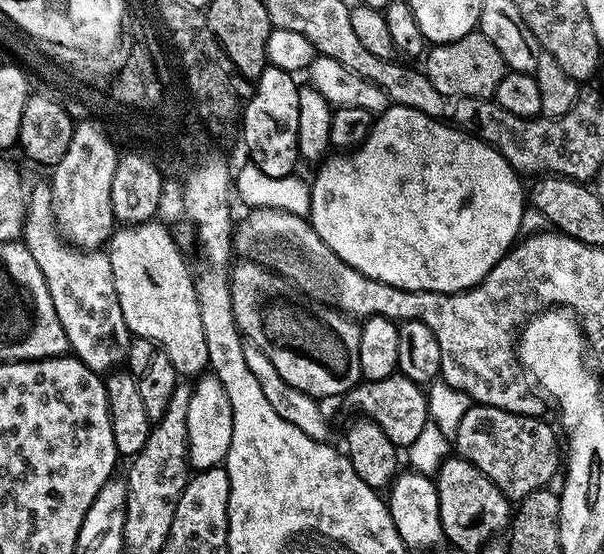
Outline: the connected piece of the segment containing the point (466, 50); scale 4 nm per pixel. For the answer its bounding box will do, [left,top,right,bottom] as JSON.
[424,29,508,98]

